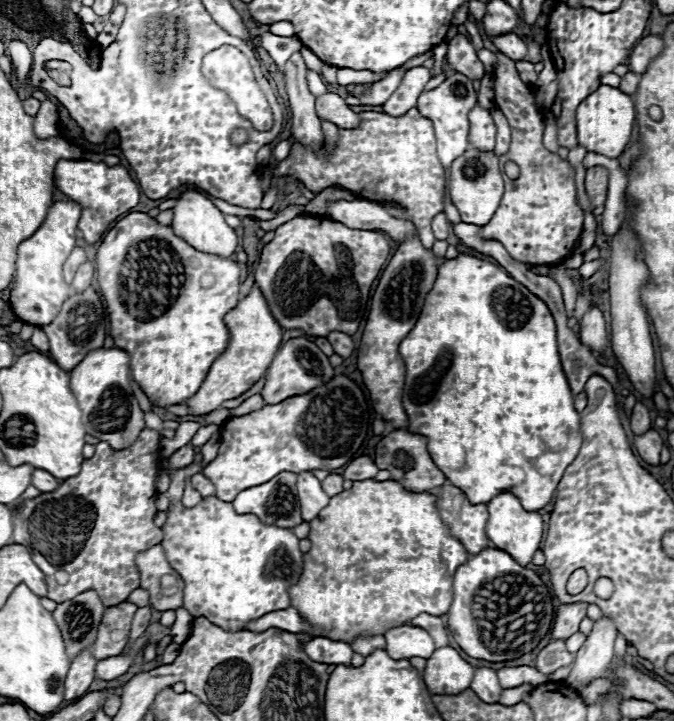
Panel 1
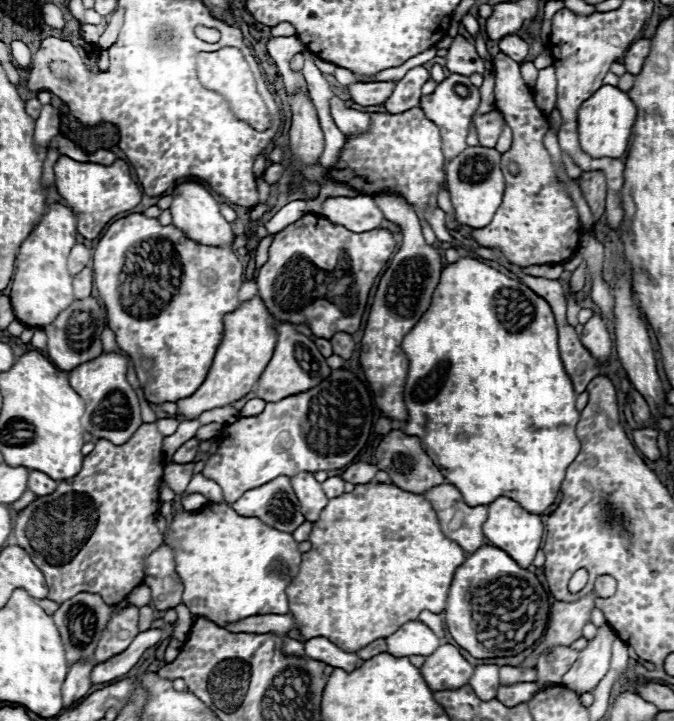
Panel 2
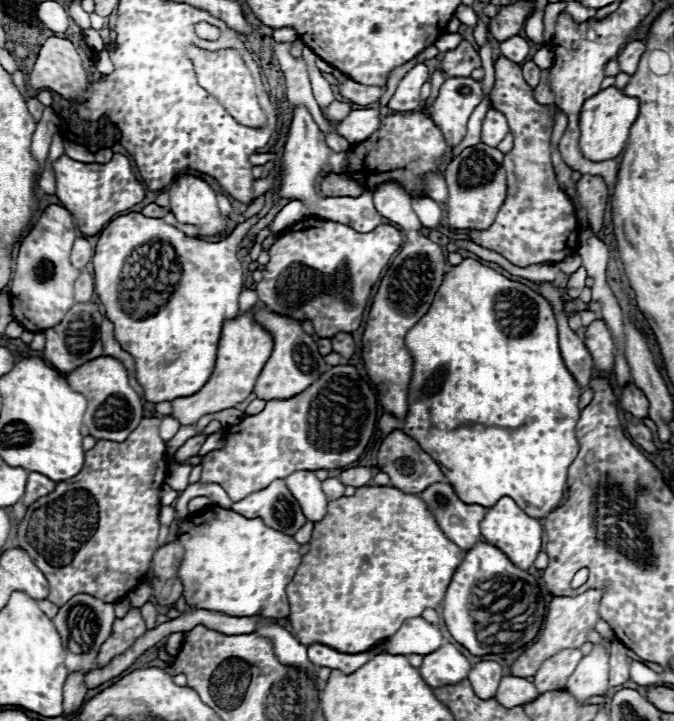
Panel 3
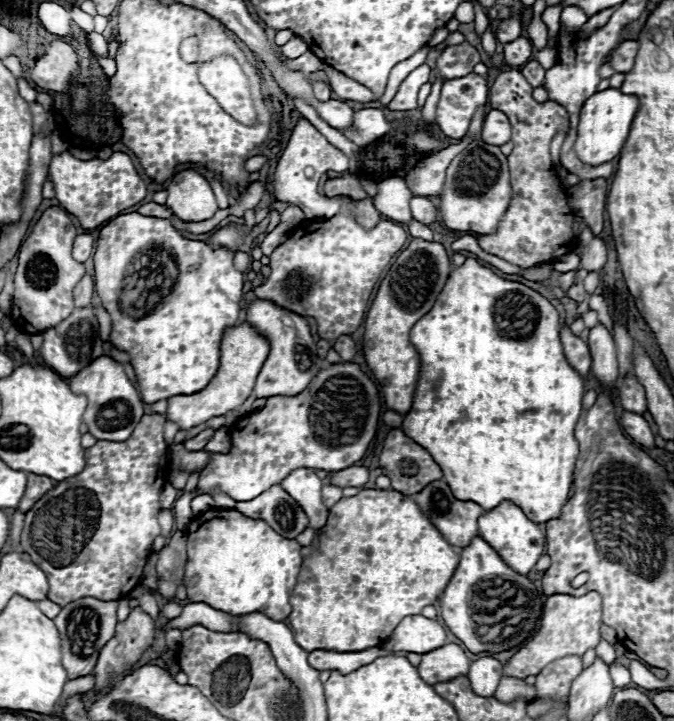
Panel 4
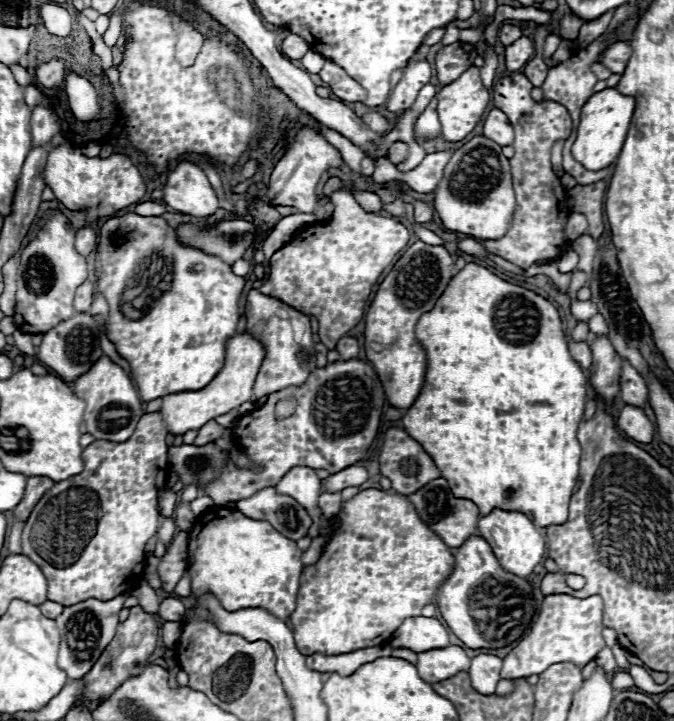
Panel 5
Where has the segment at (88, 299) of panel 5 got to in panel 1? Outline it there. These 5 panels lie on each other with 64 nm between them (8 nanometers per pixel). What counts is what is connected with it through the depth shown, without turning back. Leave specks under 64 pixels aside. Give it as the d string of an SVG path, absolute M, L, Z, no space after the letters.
M86 260L86 262L78 268L78 272L76 272L76 276L74 276L74 280L72 280L72 288L74 288L74 290L86 290L86 286L92 284L92 278L94 278L94 264L92 264L90 260Z

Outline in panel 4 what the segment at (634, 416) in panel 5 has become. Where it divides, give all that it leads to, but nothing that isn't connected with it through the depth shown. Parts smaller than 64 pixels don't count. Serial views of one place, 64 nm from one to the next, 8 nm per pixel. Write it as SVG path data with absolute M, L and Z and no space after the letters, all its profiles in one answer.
M624 412L622 414L622 426L638 444L642 444L646 448L654 448L654 436L650 432L650 426L640 414Z

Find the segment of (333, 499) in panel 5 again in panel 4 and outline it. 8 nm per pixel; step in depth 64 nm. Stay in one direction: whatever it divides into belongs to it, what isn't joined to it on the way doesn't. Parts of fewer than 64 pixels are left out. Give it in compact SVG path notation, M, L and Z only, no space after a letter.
M324 484L322 486L322 496L324 496L324 504L330 508L334 502L338 502L342 498L342 488L334 486L334 484Z

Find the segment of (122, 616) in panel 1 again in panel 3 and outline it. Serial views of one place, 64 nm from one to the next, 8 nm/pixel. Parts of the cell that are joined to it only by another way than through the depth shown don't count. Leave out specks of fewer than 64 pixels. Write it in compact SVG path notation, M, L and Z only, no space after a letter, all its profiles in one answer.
M130 608L124 618L114 620L112 634L100 646L100 652L98 652L98 658L96 658L96 666L106 666L112 658L116 658L118 654L126 652L134 644L134 638L140 638L144 632L146 632L146 626L144 626L144 620L140 616L140 610L138 608Z

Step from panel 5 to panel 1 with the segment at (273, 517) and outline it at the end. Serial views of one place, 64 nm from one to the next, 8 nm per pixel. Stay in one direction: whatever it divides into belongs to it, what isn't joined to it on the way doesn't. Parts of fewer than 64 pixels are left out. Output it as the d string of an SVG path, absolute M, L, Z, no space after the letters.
M282 472L262 486L242 490L232 504L238 514L254 514L264 524L294 528L302 522L296 476L290 472Z

